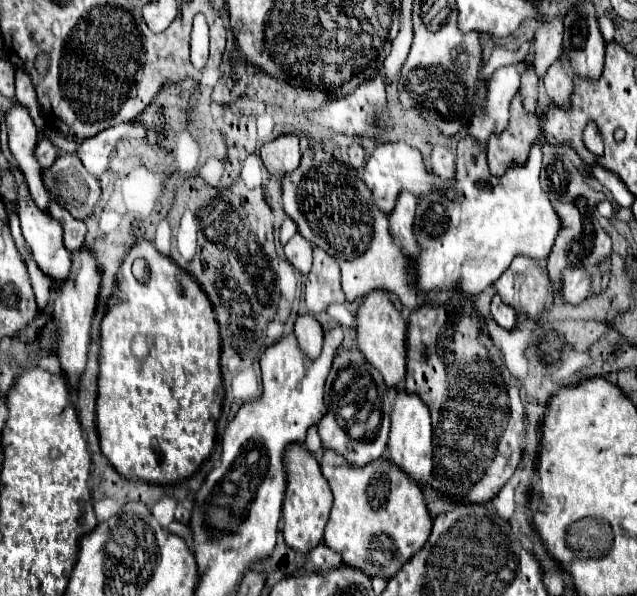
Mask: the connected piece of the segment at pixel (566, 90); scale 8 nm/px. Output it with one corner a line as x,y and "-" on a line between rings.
553,63
549,69
547,69
547,75
545,75
545,89
549,93
549,97
553,99
553,103
563,109
563,111
569,111
571,107
571,93
573,93
573,79
571,75
567,75
561,67
561,63

